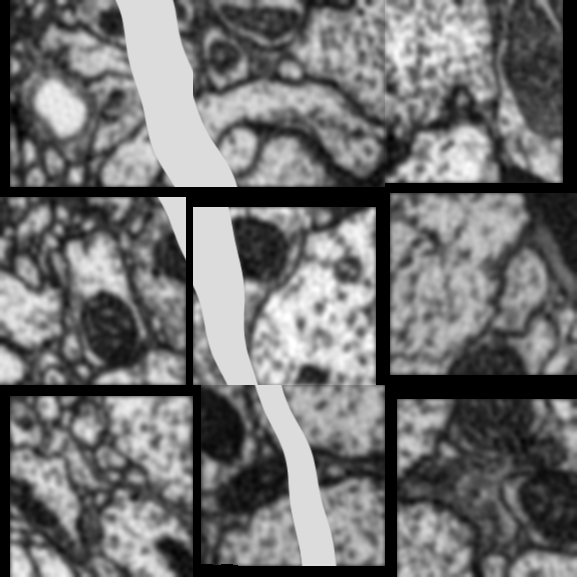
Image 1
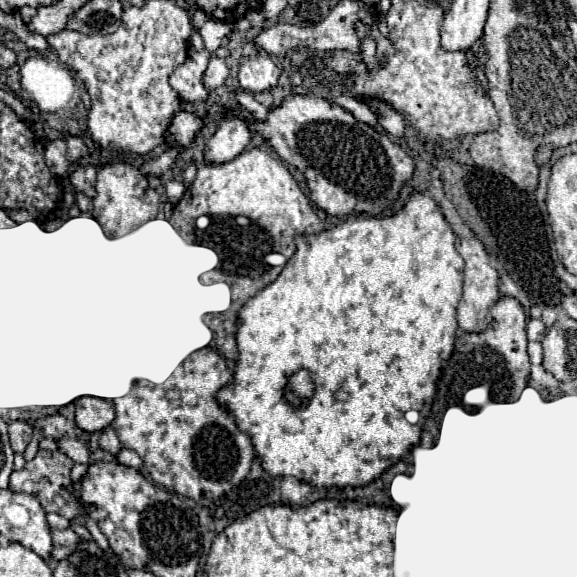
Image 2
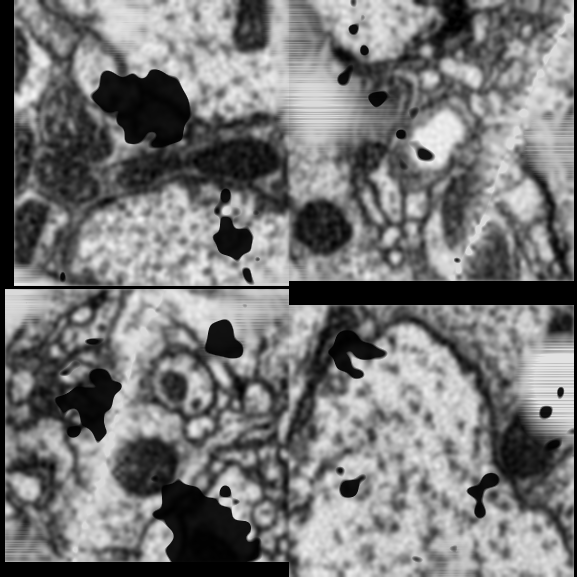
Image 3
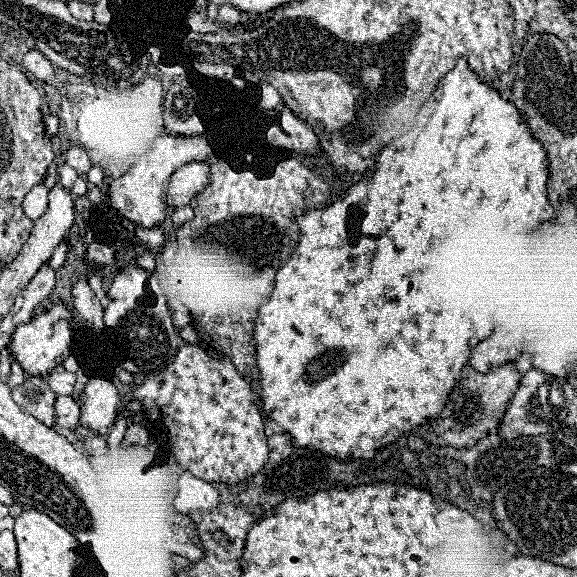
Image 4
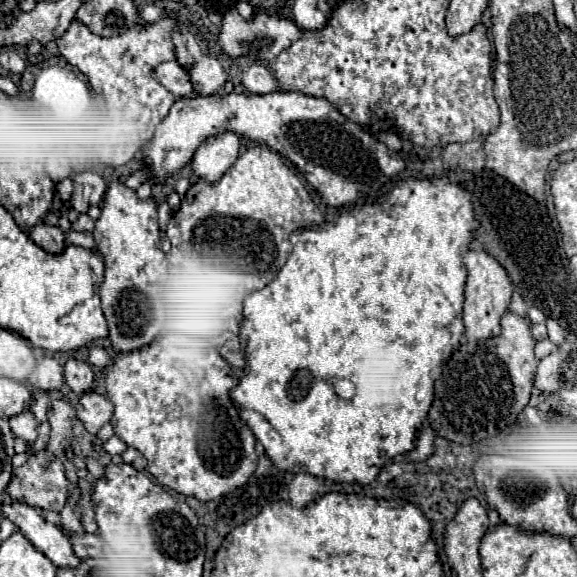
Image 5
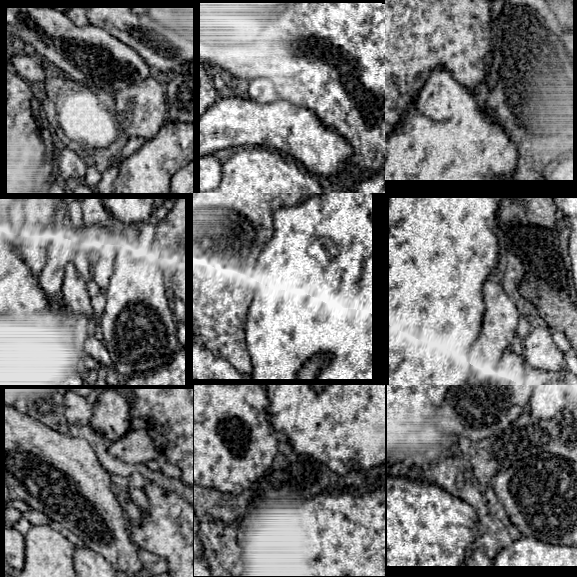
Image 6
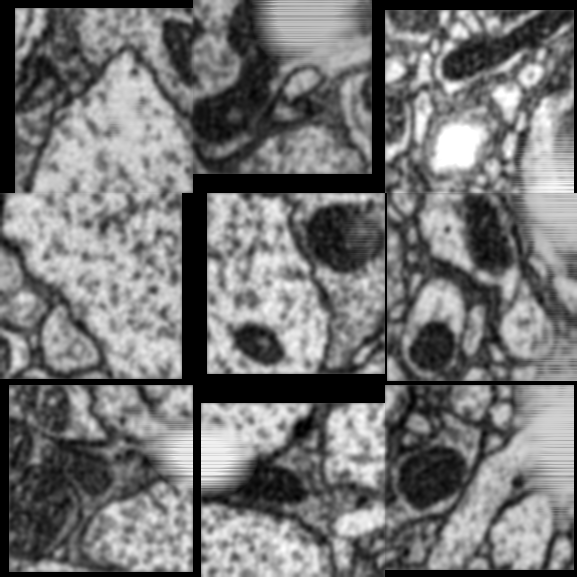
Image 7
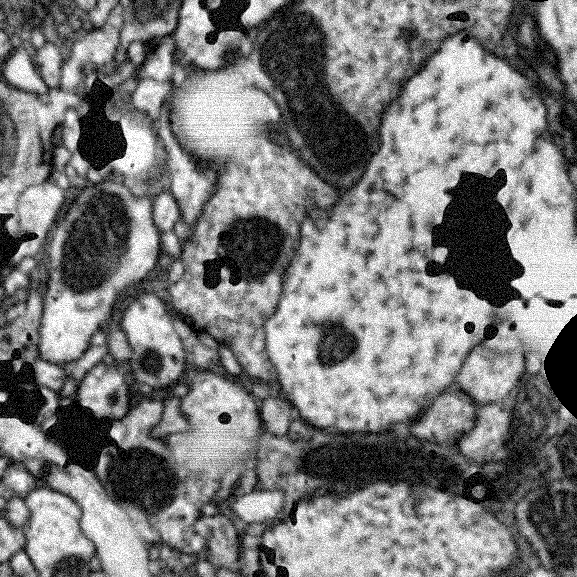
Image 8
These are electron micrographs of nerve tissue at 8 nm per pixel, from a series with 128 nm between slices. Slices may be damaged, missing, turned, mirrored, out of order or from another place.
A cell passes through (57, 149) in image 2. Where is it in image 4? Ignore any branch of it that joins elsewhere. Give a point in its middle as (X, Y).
(48, 232)

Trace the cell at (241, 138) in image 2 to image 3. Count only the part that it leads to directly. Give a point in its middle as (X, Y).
(416, 204)

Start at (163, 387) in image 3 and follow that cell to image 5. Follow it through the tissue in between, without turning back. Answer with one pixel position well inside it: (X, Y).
(95, 410)

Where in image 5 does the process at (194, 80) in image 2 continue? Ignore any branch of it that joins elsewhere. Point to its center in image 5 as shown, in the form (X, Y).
(170, 74)

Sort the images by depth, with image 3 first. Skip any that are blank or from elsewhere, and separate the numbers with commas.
3, 8, 7, 4, 6, 1, 5, 2

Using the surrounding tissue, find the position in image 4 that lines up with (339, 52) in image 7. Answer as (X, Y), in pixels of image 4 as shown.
(224, 71)

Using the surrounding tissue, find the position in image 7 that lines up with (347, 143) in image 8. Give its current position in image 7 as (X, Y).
(216, 124)

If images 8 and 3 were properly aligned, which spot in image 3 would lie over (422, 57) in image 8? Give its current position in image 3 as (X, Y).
(442, 352)

